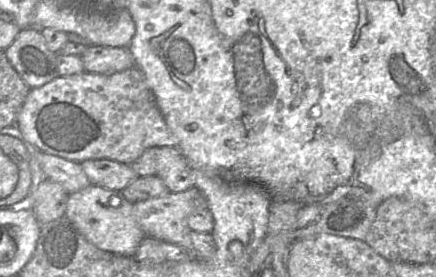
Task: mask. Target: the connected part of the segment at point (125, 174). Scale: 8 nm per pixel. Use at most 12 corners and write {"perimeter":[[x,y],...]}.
{"perimeter":[[80,164],[91,185],[117,192],[138,178],[130,164]]}

